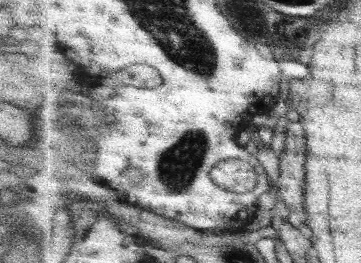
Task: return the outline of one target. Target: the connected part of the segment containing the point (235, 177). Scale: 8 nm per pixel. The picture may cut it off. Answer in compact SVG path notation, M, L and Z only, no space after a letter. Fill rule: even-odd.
M242 159L219 161L211 177L220 187L237 194L253 192L258 187L258 171L252 163Z

